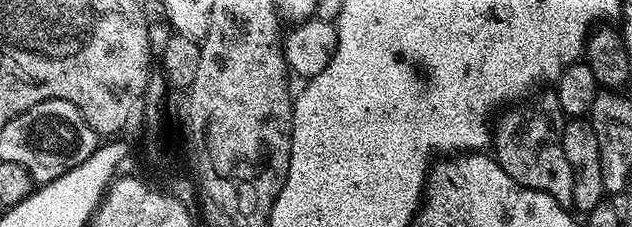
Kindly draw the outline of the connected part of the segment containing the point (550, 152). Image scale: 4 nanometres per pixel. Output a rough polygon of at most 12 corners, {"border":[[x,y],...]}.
{"border":[[545,89],[502,110],[497,164],[516,183],[573,207],[560,146],[567,116]]}

